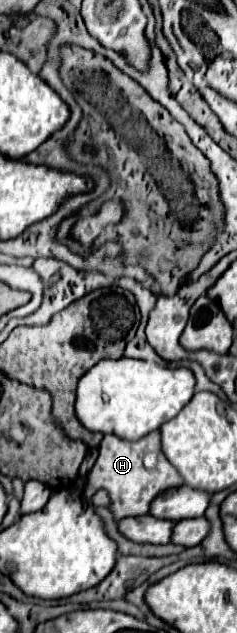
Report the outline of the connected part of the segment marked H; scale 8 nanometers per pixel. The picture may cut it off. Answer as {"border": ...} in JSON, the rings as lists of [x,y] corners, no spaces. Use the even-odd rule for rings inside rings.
{"border":[[[149,432],[137,442],[129,442],[123,438],[117,438],[113,434],[103,436],[99,444],[99,456],[93,464],[93,468],[87,474],[87,484],[83,490],[83,496],[89,500],[97,490],[107,490],[111,498],[111,512],[117,520],[127,518],[127,516],[141,516],[149,512],[149,502],[167,488],[181,486],[183,480],[177,476],[177,470],[169,464],[169,460],[161,452],[161,442],[159,442],[159,432]],[[147,452],[157,452],[157,466],[153,470],[143,466],[143,456]]]}

